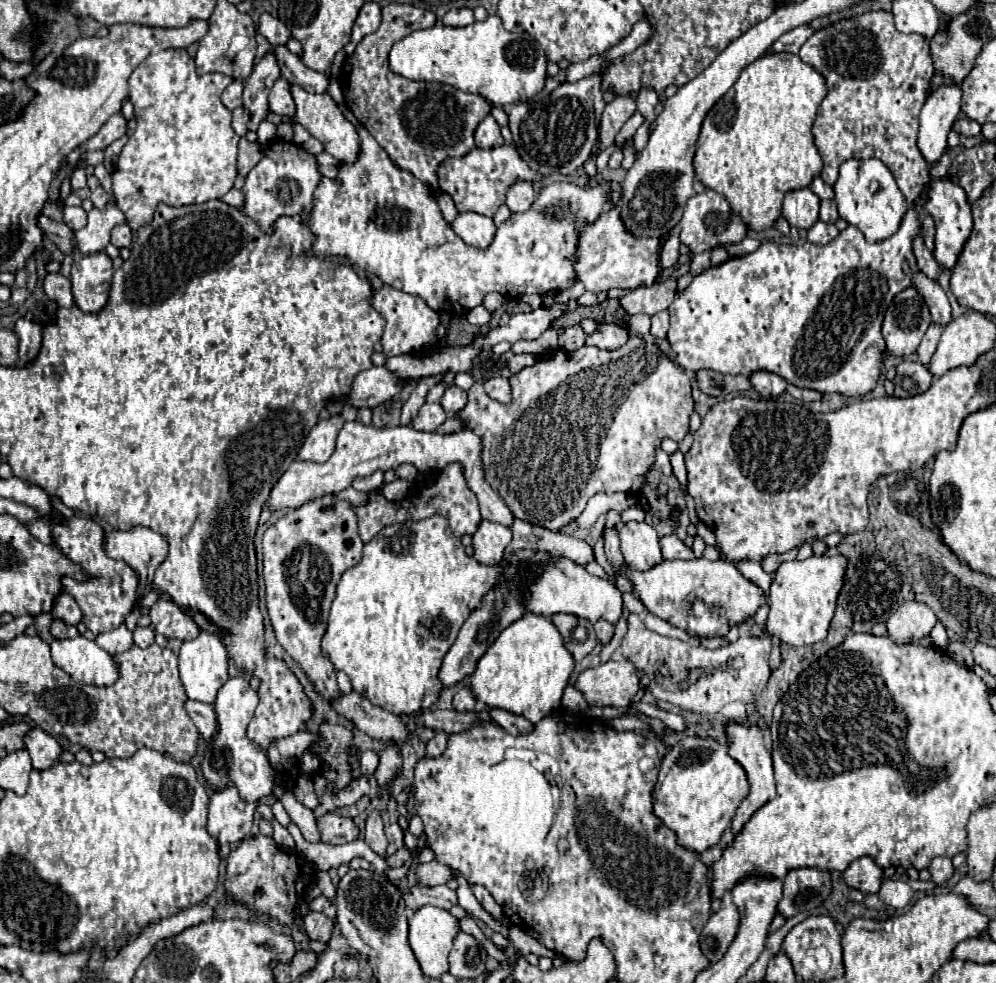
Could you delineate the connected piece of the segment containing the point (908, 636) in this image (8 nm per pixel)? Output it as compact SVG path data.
M904 602L888 620L888 636L896 644L910 644L918 642L920 638L928 636L936 624L936 614L920 602Z

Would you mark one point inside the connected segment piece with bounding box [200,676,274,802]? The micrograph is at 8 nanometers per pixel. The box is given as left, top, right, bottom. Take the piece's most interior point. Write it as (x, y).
(230, 759)

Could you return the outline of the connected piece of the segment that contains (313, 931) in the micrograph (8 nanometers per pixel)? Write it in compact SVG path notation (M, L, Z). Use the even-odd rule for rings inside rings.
M310 912L304 918L304 928L310 940L320 940L320 942L328 942L332 932L334 932L334 922L324 916L322 912Z

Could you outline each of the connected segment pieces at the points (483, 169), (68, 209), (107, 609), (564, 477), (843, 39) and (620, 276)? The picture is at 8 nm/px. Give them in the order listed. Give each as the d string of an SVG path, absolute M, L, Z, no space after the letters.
M508 144L492 148L492 150L474 148L470 154L462 158L448 158L442 162L438 176L440 176L440 188L452 196L458 212L478 212L484 216L494 216L498 206L504 204L506 190L518 178L528 180L528 182L542 178L538 172L530 170L528 164L522 162L516 148Z
M64 206L64 222L72 228L72 230L80 230L86 224L86 212L82 206Z
M72 516L72 518L66 518L64 524L56 524L56 520L50 520L50 532L54 538L52 546L88 574L88 580L72 580L70 576L64 576L64 580L60 580L64 592L78 602L84 614L82 622L86 624L86 628L92 630L94 634L118 628L126 620L126 616L136 608L138 574L122 560L112 560L106 556L104 530L98 522L90 518Z
M630 336L628 342L616 350L600 350L594 346L582 346L574 352L566 350L554 350L550 358L540 358L534 366L522 368L516 376L510 378L512 386L512 402L510 404L500 404L492 400L482 384L474 384L468 390L468 404L456 414L458 420L464 422L464 428L476 432L482 440L482 464L484 464L484 480L492 486L494 492L500 494L500 498L506 502L506 506L512 510L512 514L520 520L526 520L530 524L538 524L548 530L562 530L566 524L570 524L576 516L582 514L586 508L586 502L596 494L596 492L626 492L626 494L636 494L640 486L644 486L644 474L650 470L654 464L654 452L660 448L660 442L664 438L672 438L680 442L688 434L688 420L690 414L694 412L694 400L690 394L690 378L684 374L682 368L674 366L666 354L654 344L646 342L640 336Z
M870 10L850 20L838 20L834 24L828 24L816 30L804 42L798 56L806 64L810 64L816 72L820 72L828 86L828 94L818 106L818 114L812 126L814 144L824 160L820 178L828 186L834 186L834 182L838 180L838 168L842 162L850 158L858 158L858 160L878 158L888 166L888 170L896 178L896 184L900 192L906 196L908 204L914 204L924 192L926 184L932 180L930 168L934 166L934 164L928 164L928 160L924 160L916 144L920 108L930 94L930 86L932 86L930 80L934 76L934 64L932 64L928 40L920 34L898 32L890 12Z
M612 208L596 222L584 226L580 232L580 246L576 252L576 276L584 282L586 290L602 292L610 288L638 288L640 284L652 286L658 278L660 264L660 240L658 238L634 238L626 232L620 220L620 208Z

